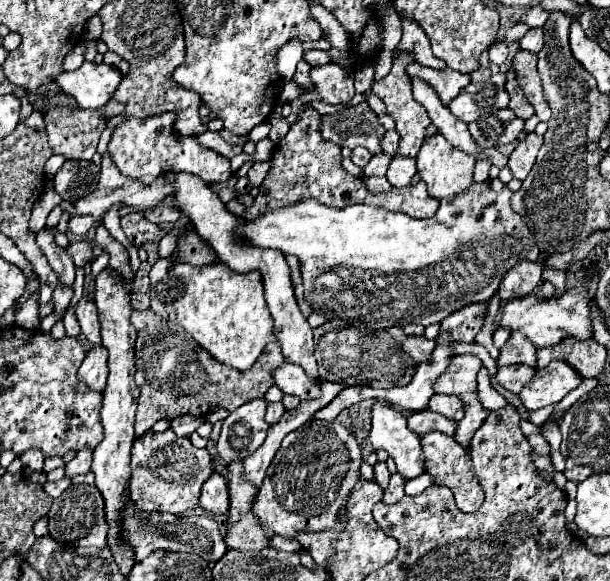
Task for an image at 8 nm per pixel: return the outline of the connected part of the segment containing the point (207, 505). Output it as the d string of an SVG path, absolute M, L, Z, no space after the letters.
M213 472L213 476L203 484L201 502L207 512L213 514L227 514L229 510L229 492L227 492L227 480L219 472Z

